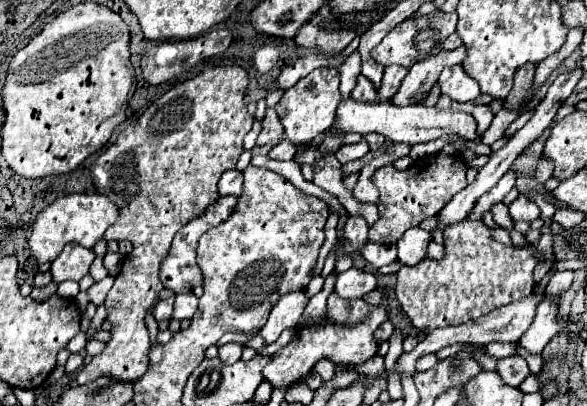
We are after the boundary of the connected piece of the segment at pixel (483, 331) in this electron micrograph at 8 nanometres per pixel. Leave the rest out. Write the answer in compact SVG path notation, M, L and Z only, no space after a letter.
M531 293L531 297L525 297L525 299L519 299L515 303L509 303L509 305L503 305L495 311L491 311L489 315L485 317L479 317L475 321L467 321L465 325L457 325L457 327L443 327L443 329L435 329L431 333L425 335L425 339L419 341L419 345L411 351L411 353L403 353L397 361L397 371L399 373L409 373L413 375L413 365L419 357L427 355L427 353L437 353L439 349L443 347L449 347L449 345L455 345L455 343L473 343L473 345L483 345L483 343L491 343L491 341L505 341L505 343L515 343L531 325L533 317L535 317L535 311L537 311L537 305L545 299L547 293L541 293L541 295L535 295Z

